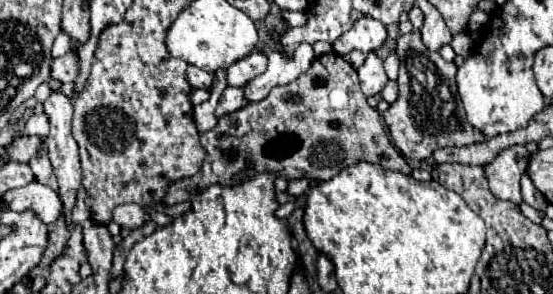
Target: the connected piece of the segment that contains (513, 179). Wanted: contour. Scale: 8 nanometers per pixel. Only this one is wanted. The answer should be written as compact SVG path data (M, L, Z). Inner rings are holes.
M522 145L522 149L518 147L504 149L502 153L496 155L492 163L486 163L484 173L490 183L490 191L500 199L506 199L518 205L522 201L520 179L528 167L528 159L530 159L530 153Z

